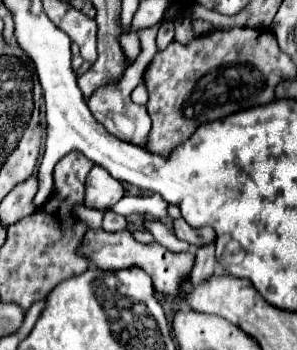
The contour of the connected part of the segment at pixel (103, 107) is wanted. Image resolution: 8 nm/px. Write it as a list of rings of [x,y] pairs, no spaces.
[[[157,23],[157,27],[149,27],[145,31],[141,31],[139,39],[141,39],[141,47],[143,47],[143,53],[129,65],[129,69],[125,71],[123,79],[119,83],[109,83],[107,87],[101,87],[99,91],[95,91],[91,95],[91,99],[87,101],[93,117],[103,123],[103,127],[113,133],[117,139],[123,139],[123,141],[129,141],[133,145],[139,145],[145,149],[145,143],[147,143],[147,135],[151,131],[151,119],[149,119],[149,113],[147,113],[147,107],[141,107],[141,105],[135,105],[131,101],[131,91],[143,81],[143,73],[145,73],[145,67],[149,65],[149,61],[155,57],[157,53],[157,45],[155,45],[155,37],[157,37],[157,29],[161,27],[161,23]]]

